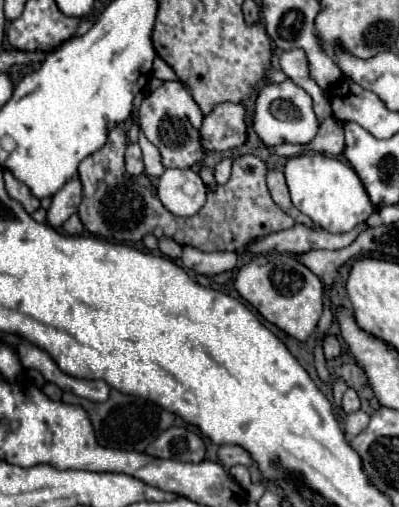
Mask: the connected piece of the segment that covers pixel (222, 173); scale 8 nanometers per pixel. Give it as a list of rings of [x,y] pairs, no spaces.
[[[223,158],[223,160],[215,166],[215,180],[217,180],[219,184],[225,184],[225,182],[229,180],[231,164],[233,164],[233,158]]]

